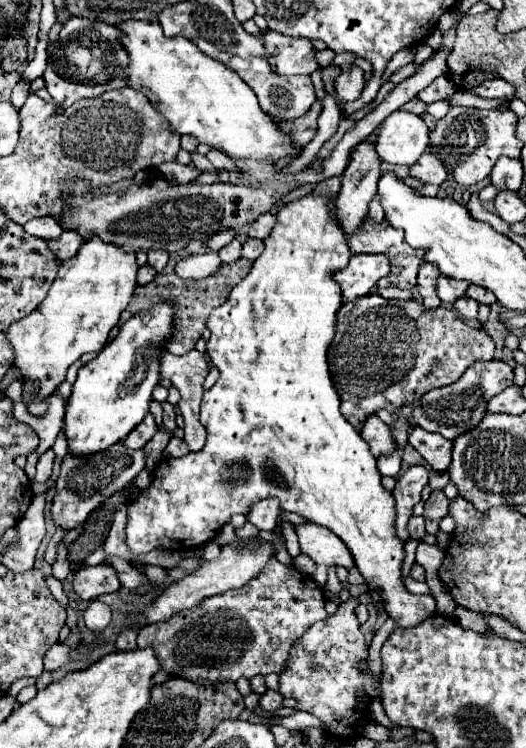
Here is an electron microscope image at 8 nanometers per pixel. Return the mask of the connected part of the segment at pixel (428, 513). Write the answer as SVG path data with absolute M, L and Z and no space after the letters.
M432 492L432 496L426 500L424 504L424 520L440 520L442 516L448 514L448 498L444 496L444 492Z

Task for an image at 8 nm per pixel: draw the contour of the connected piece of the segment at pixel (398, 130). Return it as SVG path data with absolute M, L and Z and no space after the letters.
M404 110L392 112L376 138L376 150L384 162L412 166L428 146L426 122Z

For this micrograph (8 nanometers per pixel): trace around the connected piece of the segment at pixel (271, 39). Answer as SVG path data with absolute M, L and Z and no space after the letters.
M266 32L268 62L280 74L312 74L318 68L316 48L308 38L292 38L280 32Z

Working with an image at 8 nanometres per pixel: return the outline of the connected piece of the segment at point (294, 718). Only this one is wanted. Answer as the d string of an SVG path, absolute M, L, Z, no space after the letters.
M296 712L292 716L286 716L286 718L282 718L280 724L286 726L288 730L292 730L292 732L300 730L300 728L322 728L320 720L312 714L308 714L308 712Z

